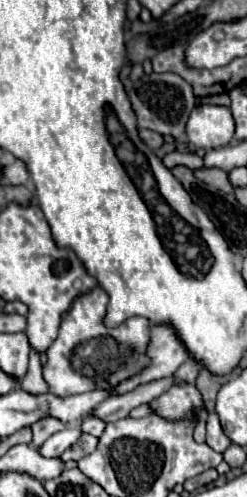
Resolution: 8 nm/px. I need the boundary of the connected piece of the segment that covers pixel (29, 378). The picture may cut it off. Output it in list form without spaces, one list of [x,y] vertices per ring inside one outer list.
[[[35,350],[31,352],[29,372],[27,372],[27,376],[23,378],[21,388],[31,390],[31,394],[41,394],[41,392],[47,392],[47,390],[49,390],[47,384],[43,382],[41,356],[39,356]]]

